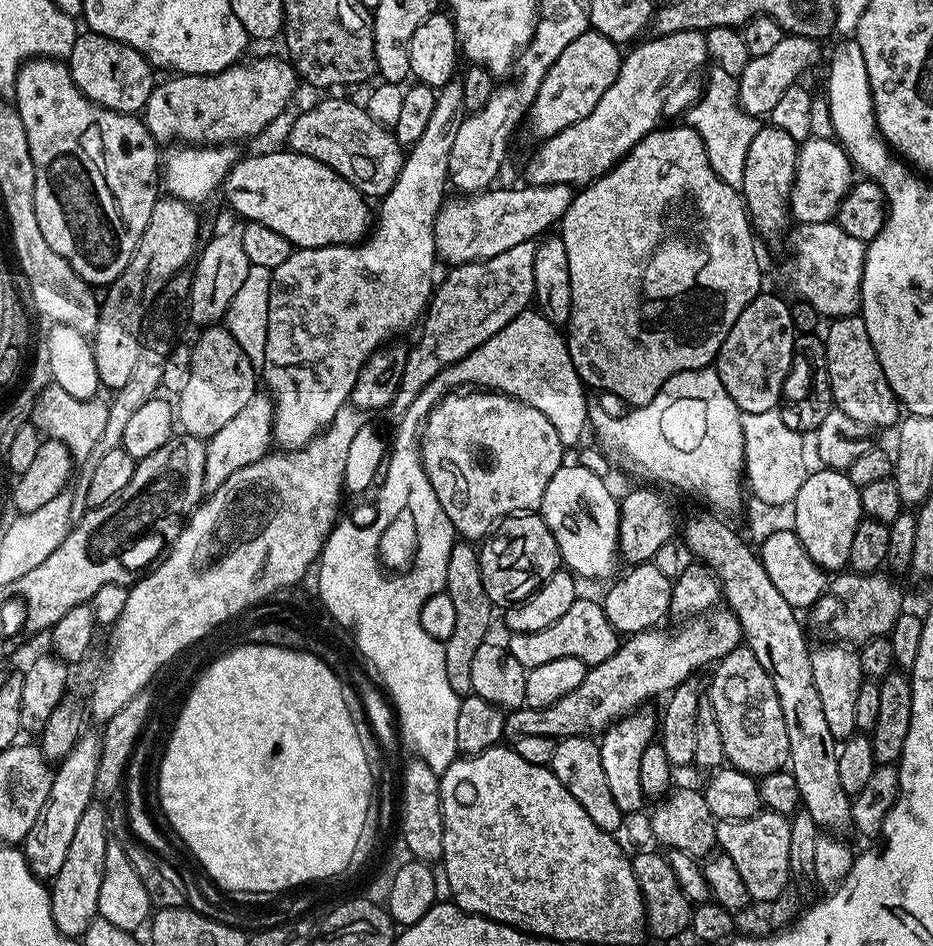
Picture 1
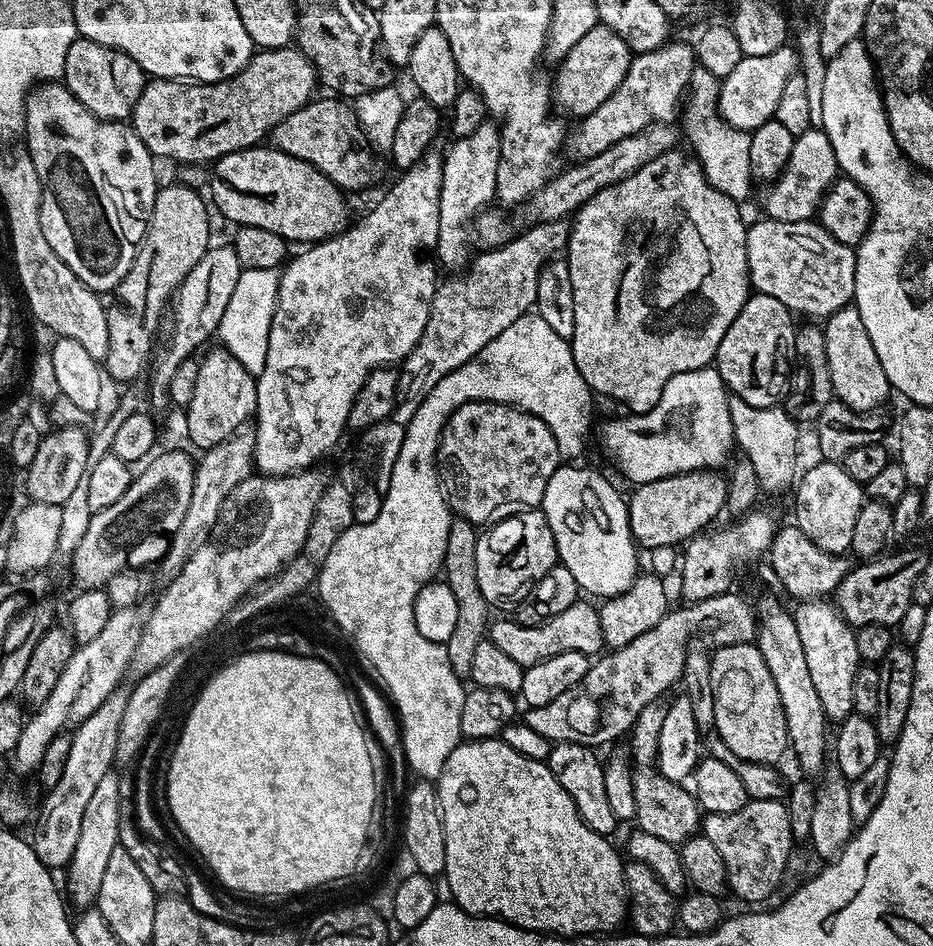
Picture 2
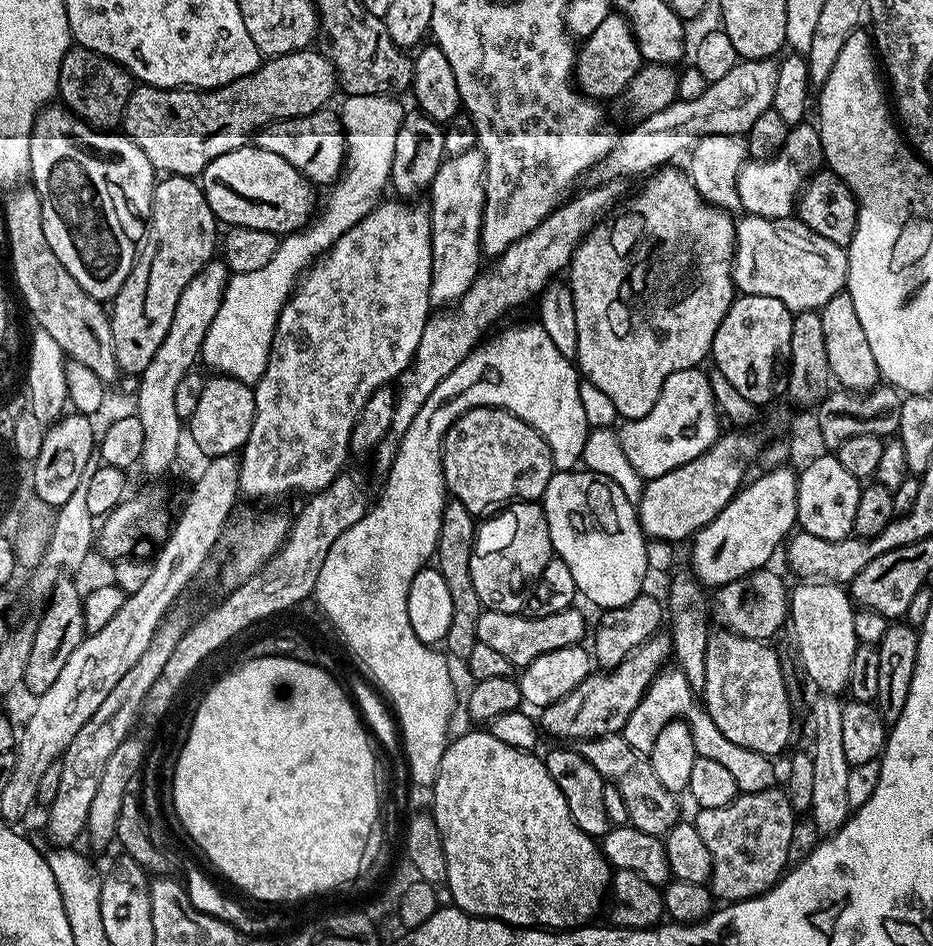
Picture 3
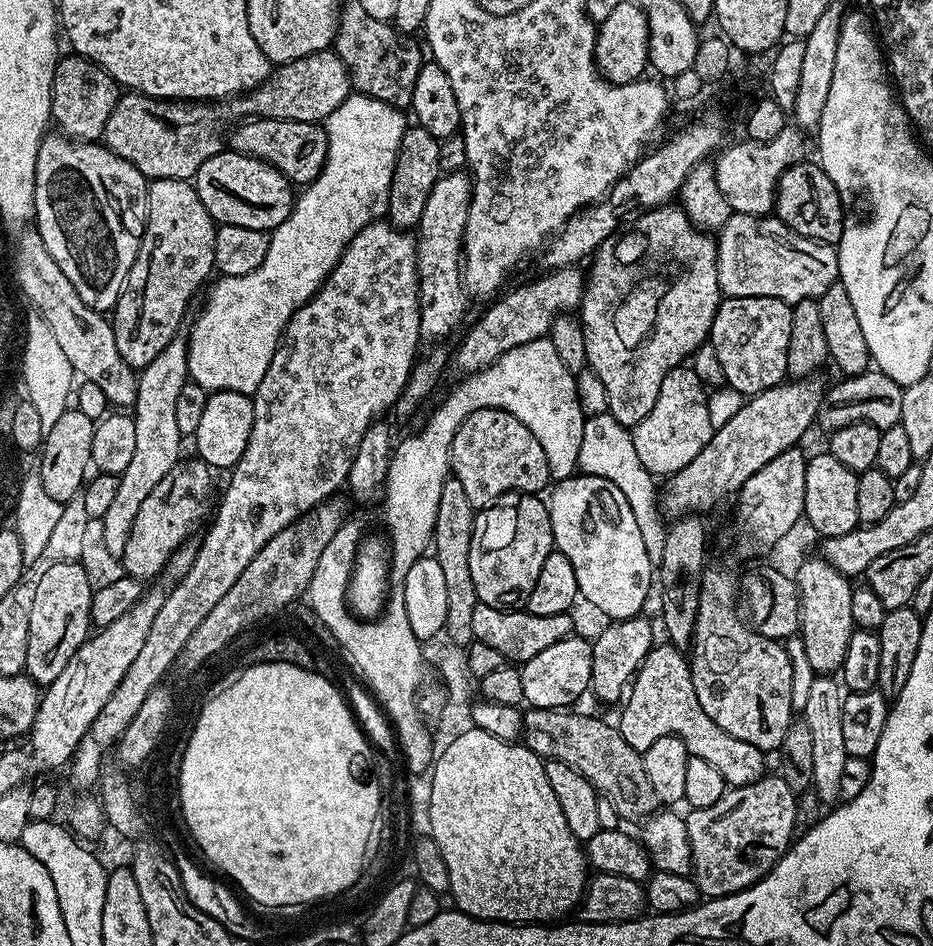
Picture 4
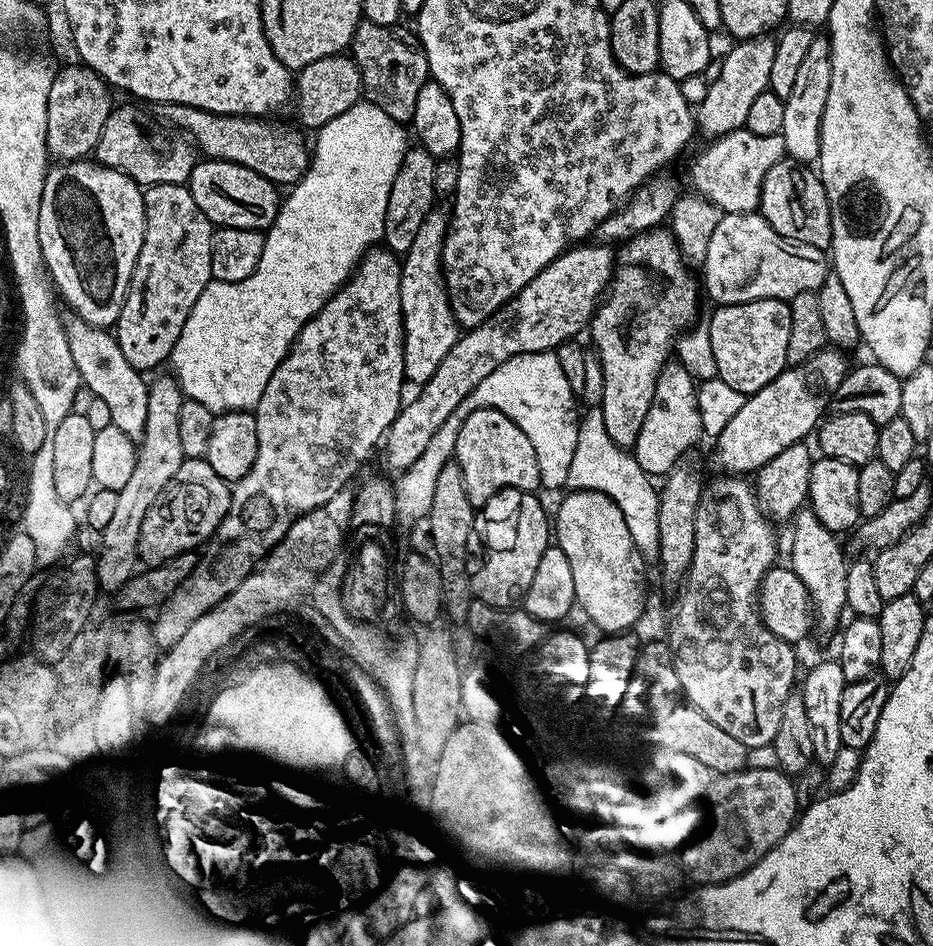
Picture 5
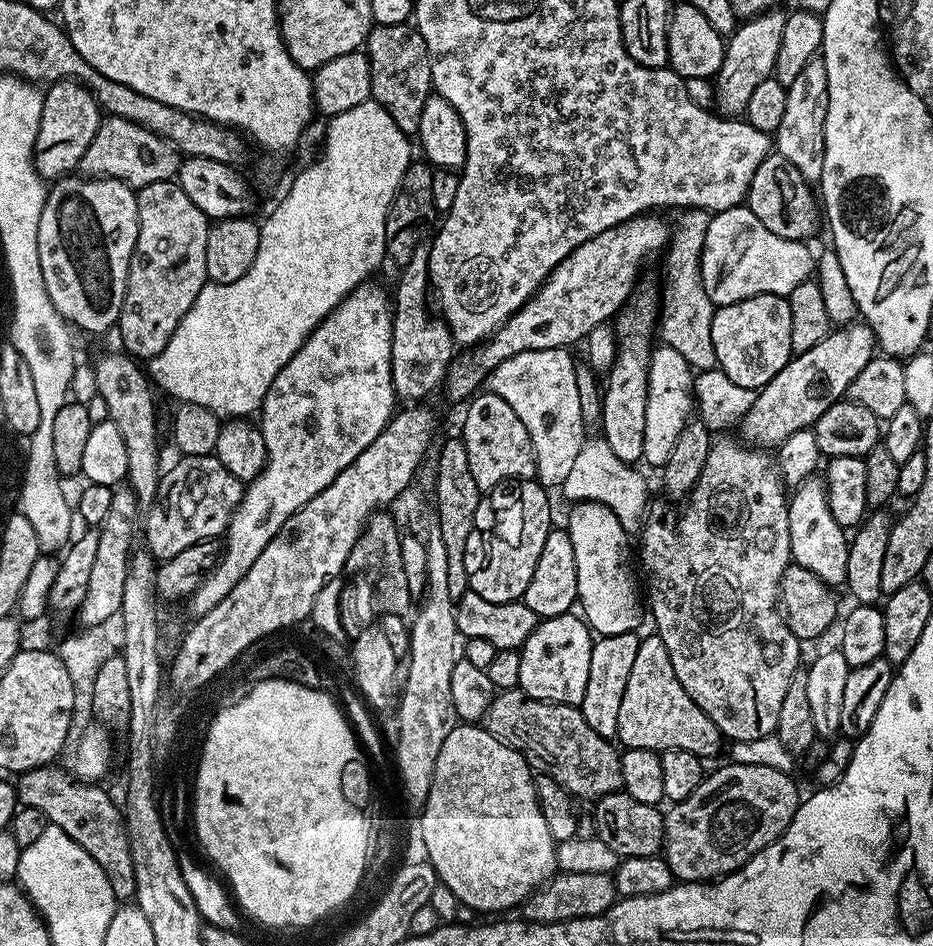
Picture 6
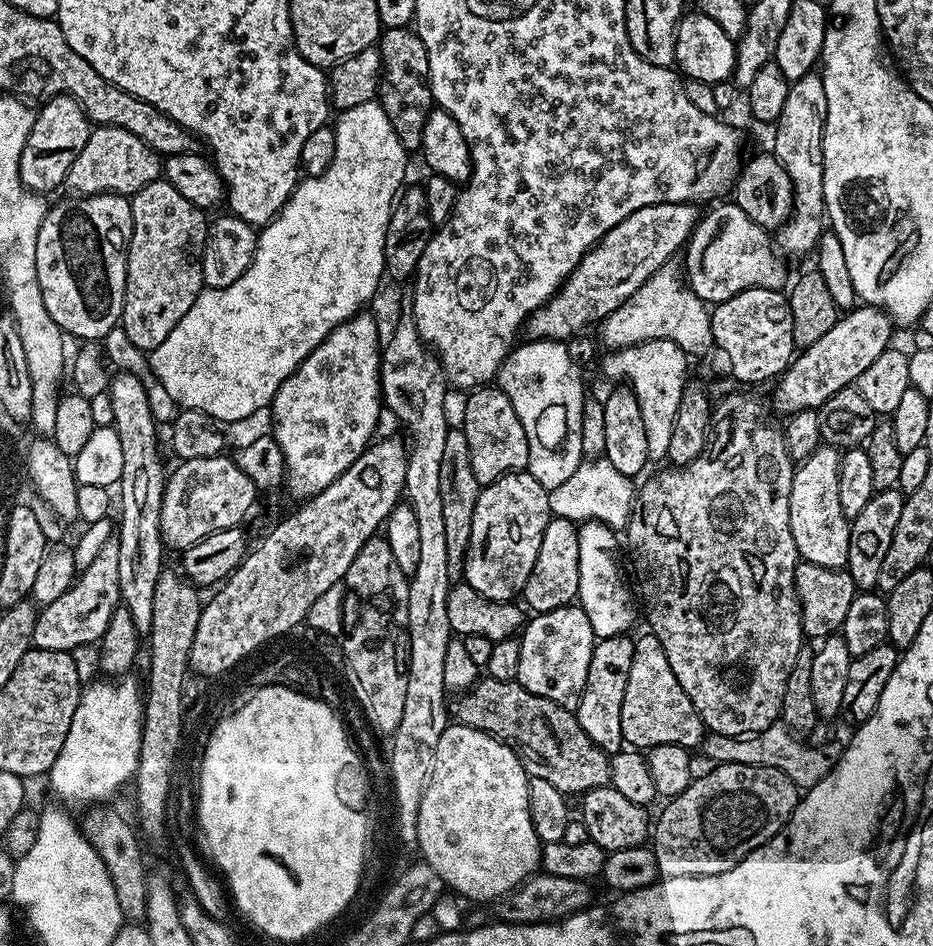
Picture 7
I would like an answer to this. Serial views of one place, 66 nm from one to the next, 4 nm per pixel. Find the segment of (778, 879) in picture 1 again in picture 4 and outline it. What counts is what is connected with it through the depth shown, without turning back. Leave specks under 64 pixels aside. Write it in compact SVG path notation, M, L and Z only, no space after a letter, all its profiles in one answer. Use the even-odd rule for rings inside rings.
M766 774L758 782L741 788L729 787L714 806L694 808L687 813L688 833L692 847L692 870L701 897L729 896L756 884L788 851L796 828L797 793L786 786L779 774Z

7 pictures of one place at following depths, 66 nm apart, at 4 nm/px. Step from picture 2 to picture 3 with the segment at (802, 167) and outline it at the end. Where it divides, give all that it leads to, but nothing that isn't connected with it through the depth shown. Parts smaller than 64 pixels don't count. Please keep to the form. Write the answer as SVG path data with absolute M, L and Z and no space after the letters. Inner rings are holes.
M811 122L789 127L786 142L766 160L749 159L737 176L737 192L742 209L749 216L787 220L793 215L800 190L809 176L821 167L820 133Z

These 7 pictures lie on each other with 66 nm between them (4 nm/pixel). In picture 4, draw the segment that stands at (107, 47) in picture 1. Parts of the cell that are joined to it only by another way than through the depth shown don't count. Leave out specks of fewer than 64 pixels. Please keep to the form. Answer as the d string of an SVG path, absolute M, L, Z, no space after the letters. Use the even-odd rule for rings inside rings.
M75 54L61 55L56 61L54 70L54 82L52 83L52 120L63 135L74 140L99 141L104 134L106 118L110 118L110 110L120 101L122 89L115 78L105 68L99 68L97 64L87 60L85 56Z

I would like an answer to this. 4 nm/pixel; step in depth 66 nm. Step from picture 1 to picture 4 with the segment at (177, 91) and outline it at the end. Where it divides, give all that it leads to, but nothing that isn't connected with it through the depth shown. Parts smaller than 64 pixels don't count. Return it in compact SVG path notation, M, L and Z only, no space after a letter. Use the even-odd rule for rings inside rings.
M335 50L315 52L306 58L279 65L272 75L256 88L215 102L162 100L158 96L144 96L140 92L128 90L121 95L114 110L110 110L110 118L106 118L102 143L114 154L126 158L126 162L133 164L149 181L162 178L191 181L202 162L225 151L226 137L233 126L249 118L278 118L320 124L327 121L328 116L334 114L338 106L342 106L342 102L346 102L352 91L352 79L348 77L348 68Z

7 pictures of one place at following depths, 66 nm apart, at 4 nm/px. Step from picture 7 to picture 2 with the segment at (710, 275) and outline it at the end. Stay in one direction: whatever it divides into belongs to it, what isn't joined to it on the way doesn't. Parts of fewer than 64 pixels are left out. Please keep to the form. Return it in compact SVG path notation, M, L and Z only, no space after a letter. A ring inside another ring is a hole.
M760 218L757 224L749 223L747 225L748 237L746 238L746 258L748 259L748 283L761 296L769 296L770 298L778 298L778 302L782 302L782 306L786 306L793 314L804 315L804 318L827 318L833 316L840 308L845 308L854 297L854 270L856 269L856 254L851 244L843 244L838 242L826 231L818 222L809 222L799 220L798 222L778 222L777 220L769 220Z

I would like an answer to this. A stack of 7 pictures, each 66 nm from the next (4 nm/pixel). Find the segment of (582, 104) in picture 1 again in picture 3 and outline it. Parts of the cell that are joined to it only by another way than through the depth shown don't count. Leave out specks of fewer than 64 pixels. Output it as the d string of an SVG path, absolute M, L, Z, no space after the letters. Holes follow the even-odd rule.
M609 14L602 18L594 34L583 37L576 53L574 83L585 96L597 102L605 102L619 92L620 95L627 93L628 84L641 67L640 48L636 45L632 25L622 15Z

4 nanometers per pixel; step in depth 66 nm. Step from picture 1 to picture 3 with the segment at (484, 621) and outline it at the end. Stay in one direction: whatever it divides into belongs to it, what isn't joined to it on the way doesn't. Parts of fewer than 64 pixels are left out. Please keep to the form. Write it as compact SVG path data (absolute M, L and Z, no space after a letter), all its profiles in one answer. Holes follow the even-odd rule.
M449 499L444 506L442 514L442 526L438 530L438 542L434 557L435 567L440 569L442 578L446 578L446 586L450 590L450 598L454 602L454 618L450 618L450 630L446 648L449 653L460 658L467 658L476 643L478 634L478 618L482 611L482 605L478 598L478 590L474 590L474 582L470 579L470 554L476 541L478 527L477 517L462 506L462 502Z

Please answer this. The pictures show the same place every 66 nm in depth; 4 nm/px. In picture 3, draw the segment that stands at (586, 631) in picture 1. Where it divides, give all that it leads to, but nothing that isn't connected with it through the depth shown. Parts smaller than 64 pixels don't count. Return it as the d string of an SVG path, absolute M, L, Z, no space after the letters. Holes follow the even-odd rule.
M573 606L558 614L534 616L531 614L509 614L506 612L481 611L478 618L477 641L486 643L495 652L502 654L517 669L524 669L527 664L534 662L542 654L550 654L550 650L575 648L587 630L588 624L584 616Z

